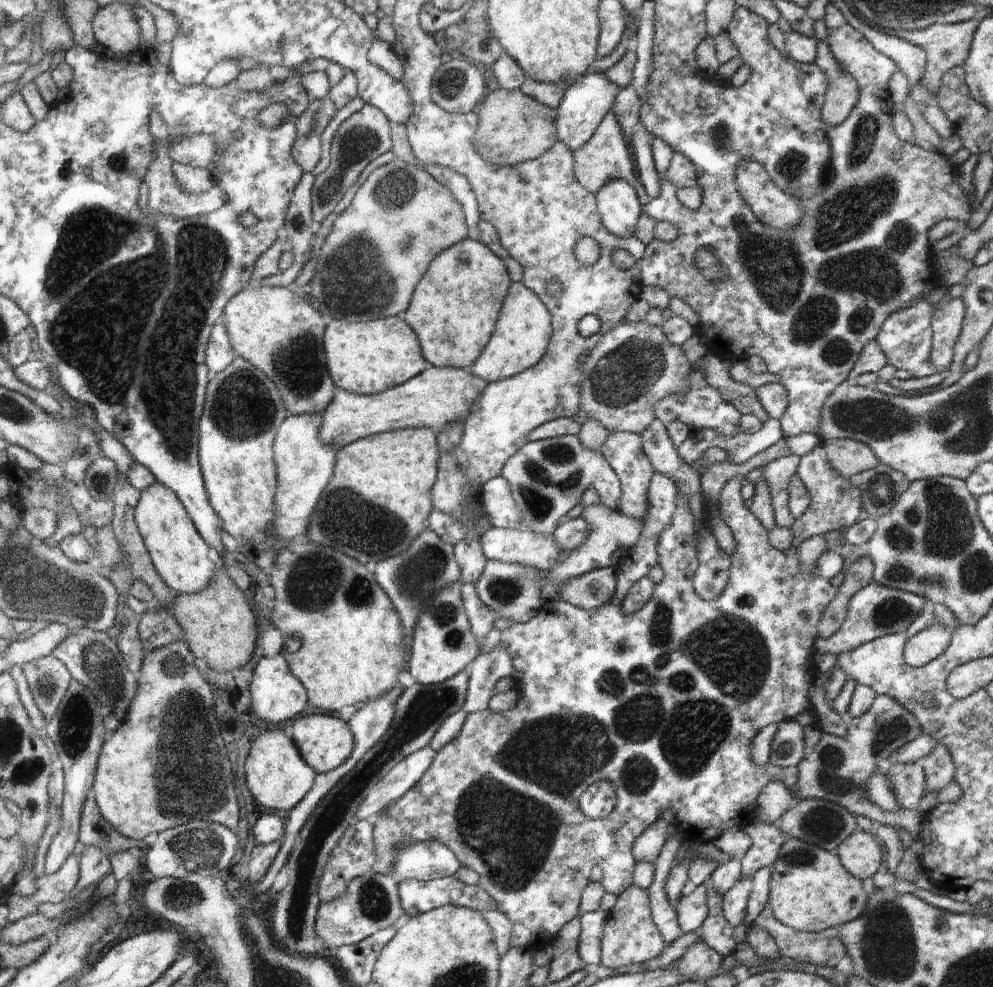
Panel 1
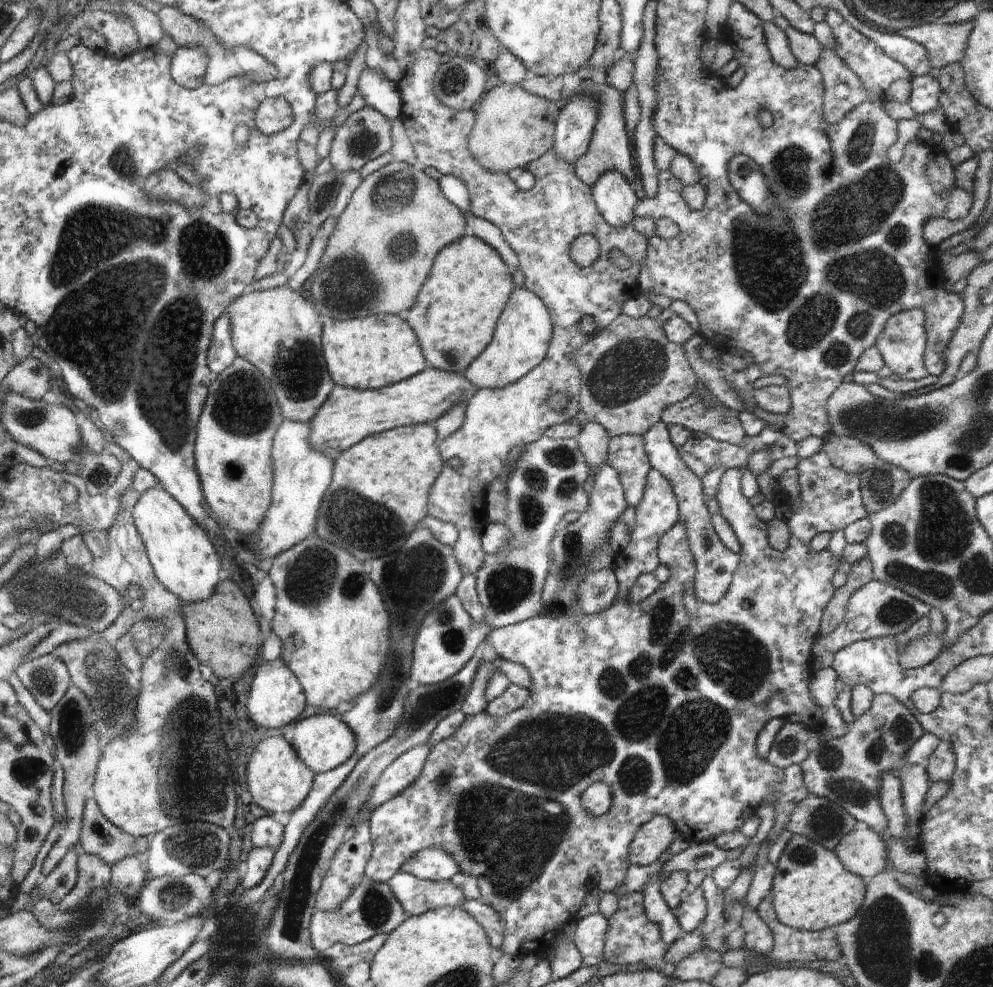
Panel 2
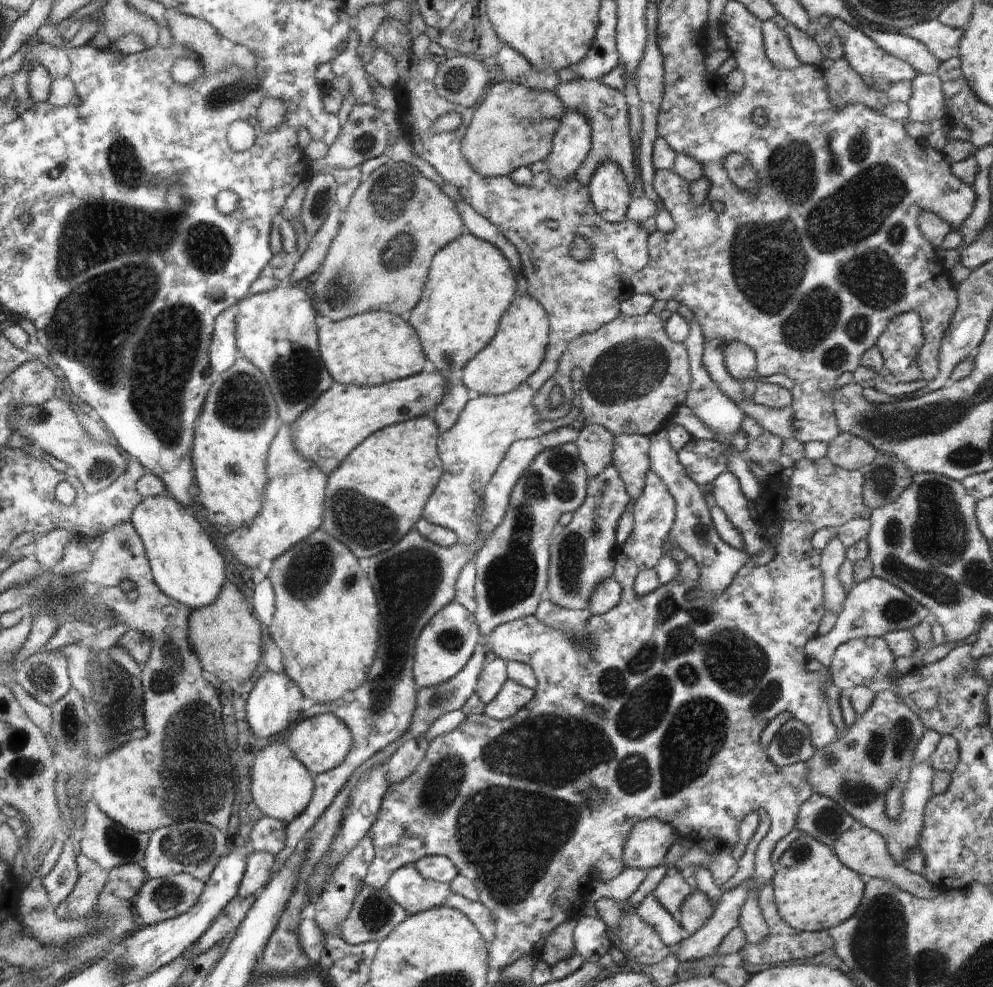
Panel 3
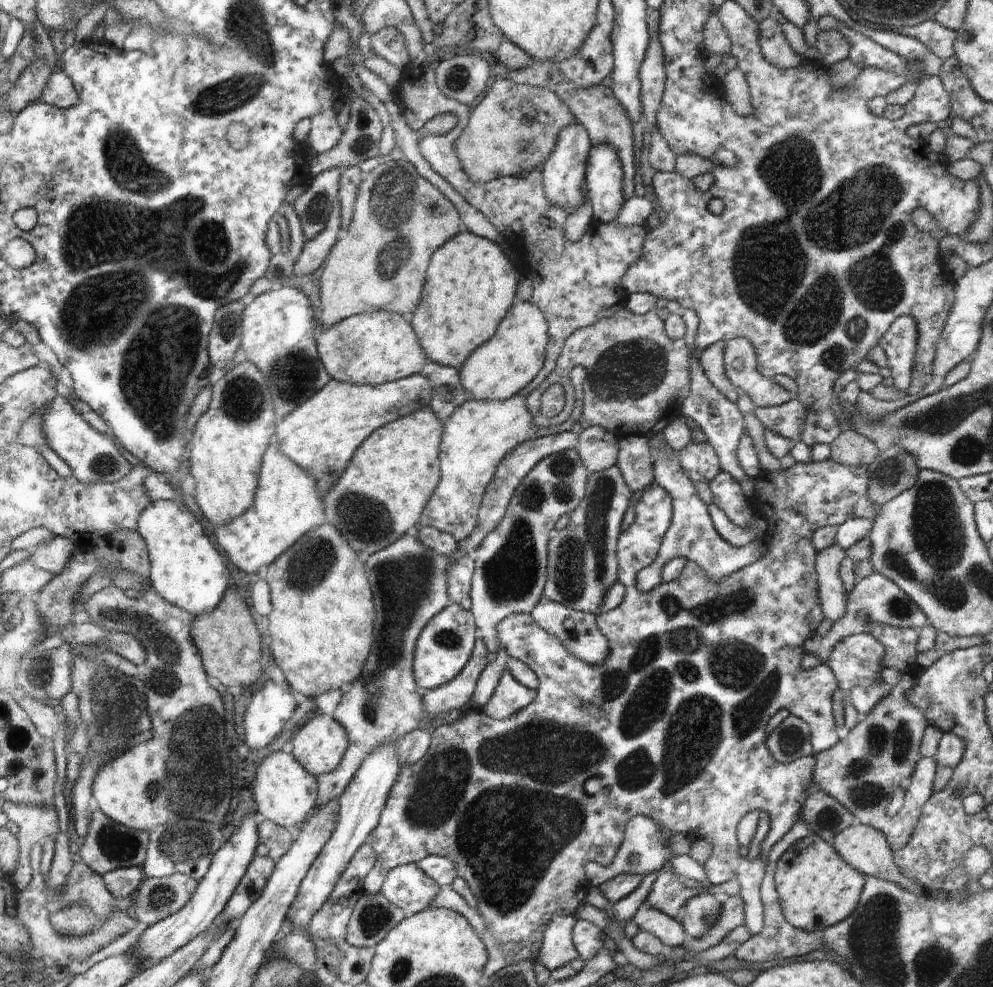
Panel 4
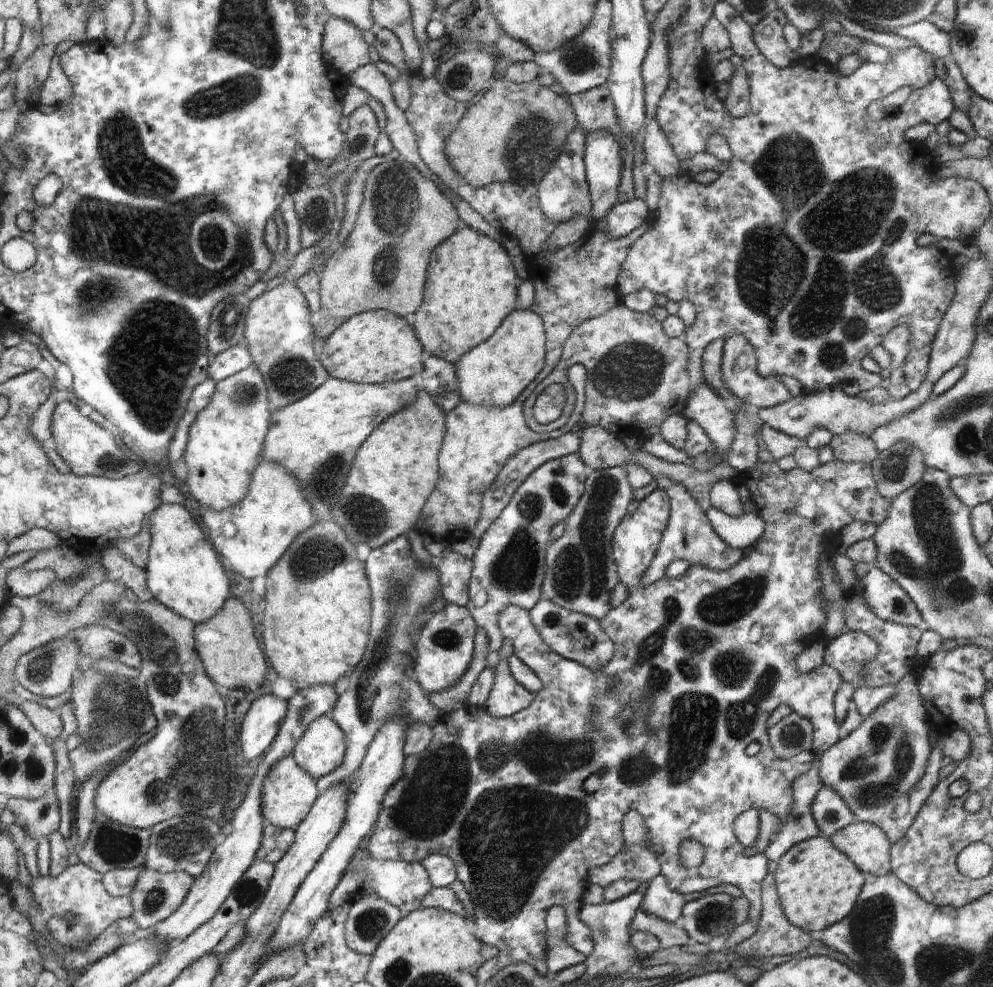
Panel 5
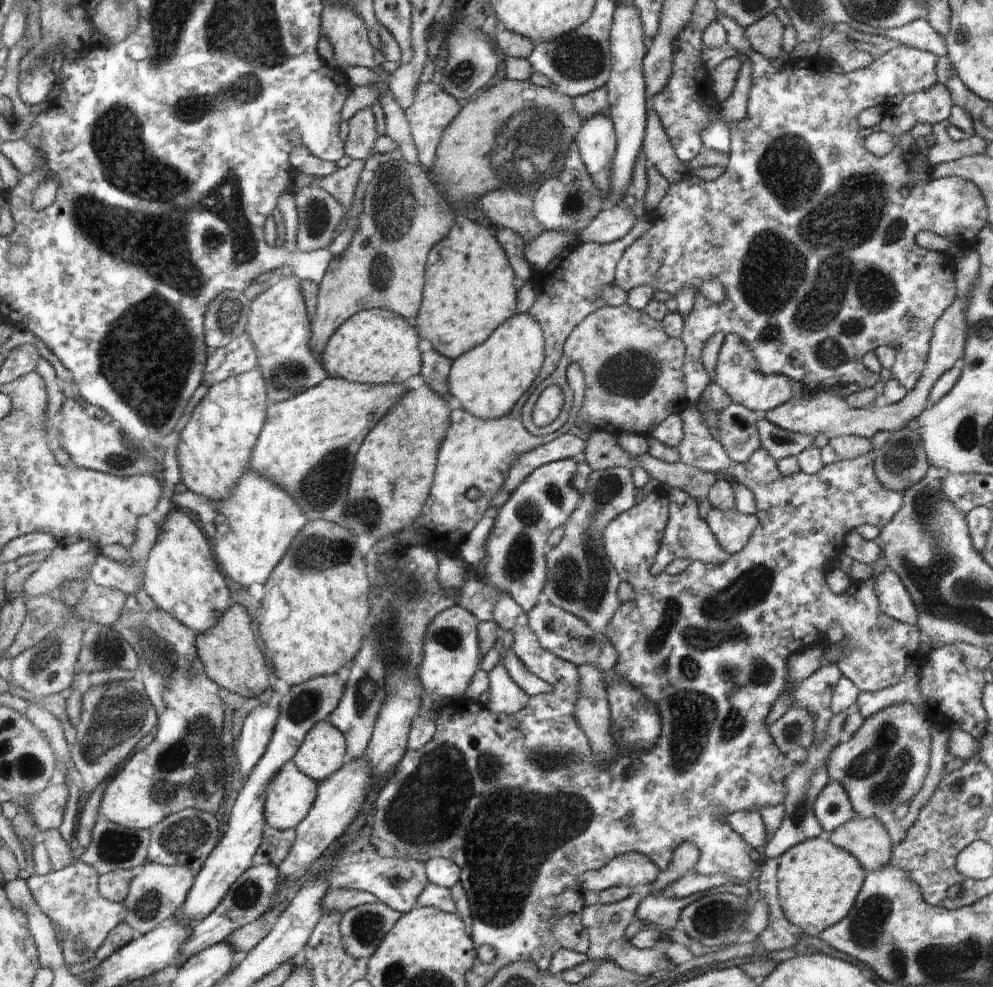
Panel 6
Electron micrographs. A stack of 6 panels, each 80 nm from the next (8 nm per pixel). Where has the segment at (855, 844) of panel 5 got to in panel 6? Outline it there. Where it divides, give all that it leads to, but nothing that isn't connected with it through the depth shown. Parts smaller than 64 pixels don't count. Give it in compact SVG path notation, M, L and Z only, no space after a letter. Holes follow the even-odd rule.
M858 815L833 830L829 841L855 856L866 872L879 871L888 865L894 845L877 818Z

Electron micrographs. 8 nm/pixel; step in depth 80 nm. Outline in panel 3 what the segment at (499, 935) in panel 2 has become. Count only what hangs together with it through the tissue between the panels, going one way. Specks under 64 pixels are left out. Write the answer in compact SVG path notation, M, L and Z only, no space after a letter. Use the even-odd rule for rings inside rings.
M452 893L443 904L463 912L476 925L488 946L496 938L493 916L479 900L472 902L459 894Z

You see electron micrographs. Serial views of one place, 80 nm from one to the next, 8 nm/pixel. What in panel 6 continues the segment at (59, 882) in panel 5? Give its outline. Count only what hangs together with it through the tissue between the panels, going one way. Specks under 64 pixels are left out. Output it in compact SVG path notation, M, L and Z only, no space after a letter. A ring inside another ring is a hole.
M75 859L72 864L58 872L35 874L26 880L42 912L47 914L63 932L60 945L67 968L71 964L83 963L83 960L90 959L105 942L110 932L126 920L125 904L108 900L99 893L97 887L99 875L98 870L92 868L92 865Z

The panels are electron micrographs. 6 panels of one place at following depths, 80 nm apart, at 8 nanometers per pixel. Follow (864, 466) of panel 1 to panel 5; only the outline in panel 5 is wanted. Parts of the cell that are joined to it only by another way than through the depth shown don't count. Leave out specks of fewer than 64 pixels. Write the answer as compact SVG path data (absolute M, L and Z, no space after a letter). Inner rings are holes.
M850 431L834 435L829 445L832 447L834 459L845 463L871 463L879 453L869 436Z

